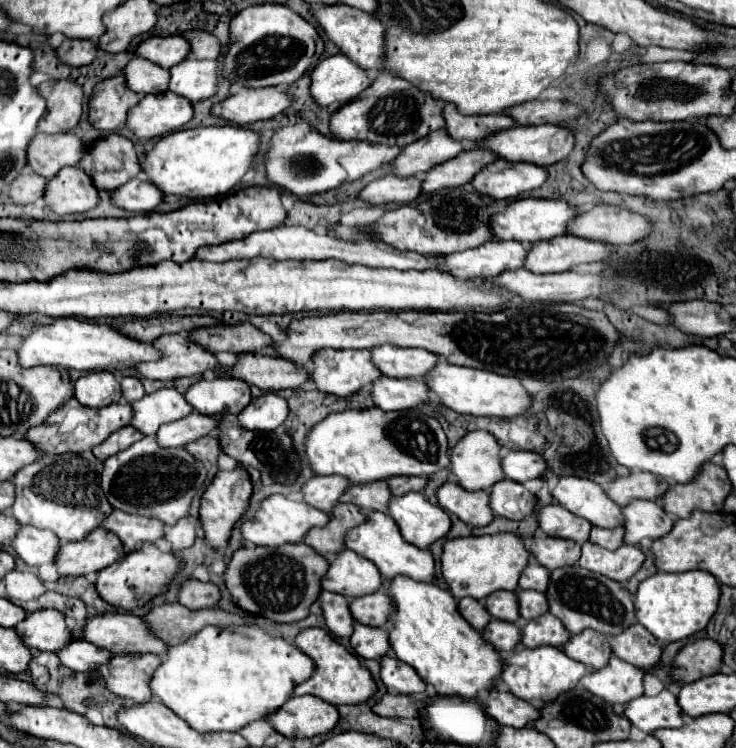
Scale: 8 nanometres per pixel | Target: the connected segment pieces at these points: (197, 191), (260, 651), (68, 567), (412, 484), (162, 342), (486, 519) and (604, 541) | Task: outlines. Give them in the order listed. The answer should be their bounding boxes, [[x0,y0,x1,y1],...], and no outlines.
[[141,124,259,198],[151,626,313,732],[55,528,123,576],[385,476,427,496],[135,334,217,382],[437,482,493,526],[589,526,623,550]]

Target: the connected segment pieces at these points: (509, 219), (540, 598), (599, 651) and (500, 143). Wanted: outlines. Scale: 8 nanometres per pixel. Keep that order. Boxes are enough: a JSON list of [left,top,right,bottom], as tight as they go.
[[491,198,579,244],[515,590,547,620],[563,630,611,668],[485,124,575,166]]

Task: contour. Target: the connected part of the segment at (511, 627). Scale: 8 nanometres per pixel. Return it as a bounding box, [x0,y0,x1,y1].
[481,620,521,654]

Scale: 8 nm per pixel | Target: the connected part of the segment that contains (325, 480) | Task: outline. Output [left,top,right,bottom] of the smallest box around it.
[303,476,349,512]

